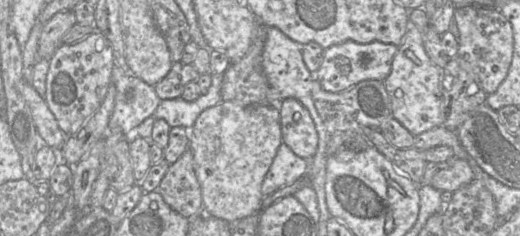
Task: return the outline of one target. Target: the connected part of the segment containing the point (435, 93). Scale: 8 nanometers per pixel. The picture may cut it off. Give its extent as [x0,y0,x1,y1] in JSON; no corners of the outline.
[384,24,442,136]

